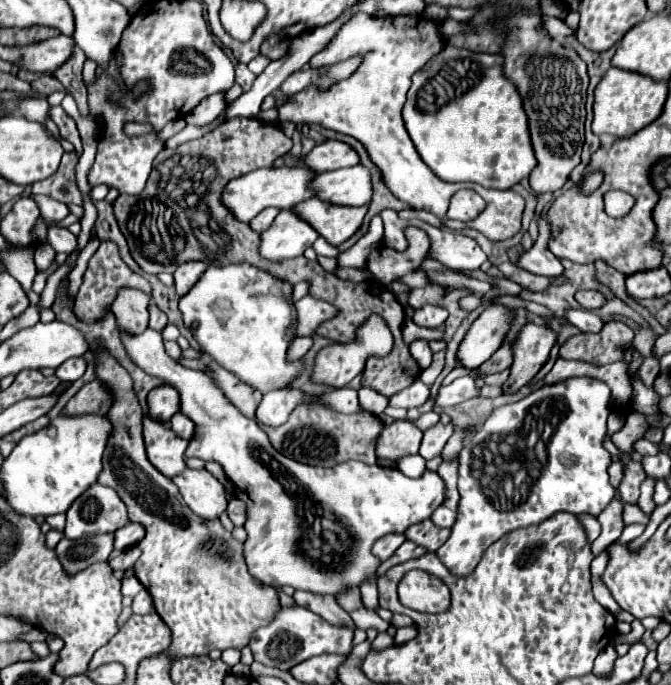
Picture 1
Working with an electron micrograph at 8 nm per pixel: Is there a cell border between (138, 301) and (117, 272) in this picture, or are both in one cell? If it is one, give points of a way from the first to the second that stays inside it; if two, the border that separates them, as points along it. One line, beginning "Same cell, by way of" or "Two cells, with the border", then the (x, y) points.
Two cells, with the border (110, 308), (116, 299), (117, 291), (121, 290), (121, 287), (134, 287), (150, 296)

